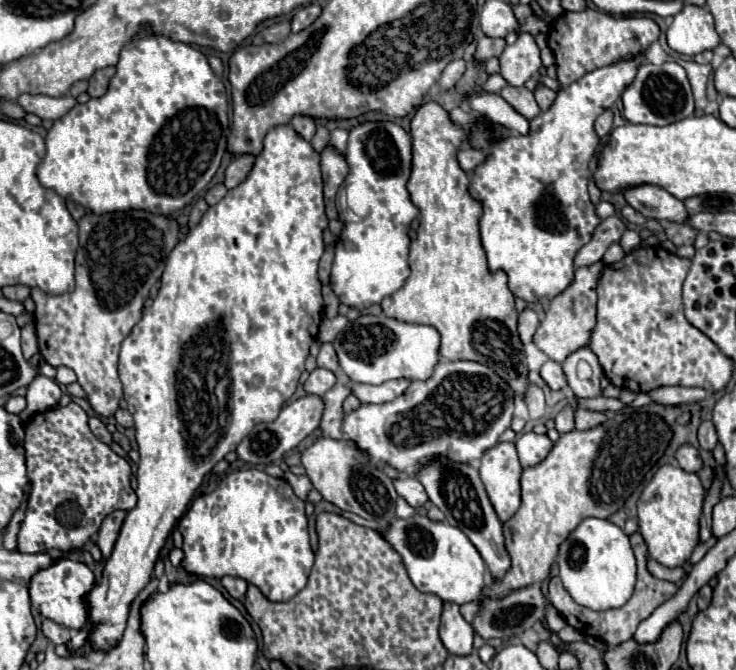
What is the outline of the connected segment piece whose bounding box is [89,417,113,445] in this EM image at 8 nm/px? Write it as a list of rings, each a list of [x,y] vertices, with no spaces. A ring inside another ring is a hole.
[[[91,417],[91,419],[89,419],[89,427],[91,427],[91,431],[93,431],[103,443],[109,445],[109,443],[113,442],[112,434],[107,431],[105,423],[103,423],[99,417]]]

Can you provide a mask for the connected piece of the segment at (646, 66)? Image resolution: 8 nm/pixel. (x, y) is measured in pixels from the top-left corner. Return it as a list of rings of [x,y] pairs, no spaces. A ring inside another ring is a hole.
[[[667,61],[659,67],[651,63],[643,63],[637,71],[635,81],[623,93],[623,115],[629,123],[645,123],[645,125],[669,125],[691,117],[695,111],[691,85],[685,69],[679,63]]]

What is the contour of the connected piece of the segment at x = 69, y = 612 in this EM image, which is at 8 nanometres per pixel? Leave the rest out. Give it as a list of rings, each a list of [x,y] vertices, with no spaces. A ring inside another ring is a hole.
[[[59,559],[49,569],[39,571],[29,585],[31,605],[37,609],[45,619],[55,621],[67,629],[81,629],[85,627],[89,613],[87,613],[87,593],[95,587],[93,571],[75,559]]]

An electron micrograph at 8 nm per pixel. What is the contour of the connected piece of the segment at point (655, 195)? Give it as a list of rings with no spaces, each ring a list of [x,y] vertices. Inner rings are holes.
[[[635,185],[635,189],[627,189],[623,197],[633,209],[643,213],[647,219],[669,219],[685,223],[689,215],[683,201],[675,199],[657,185]]]

